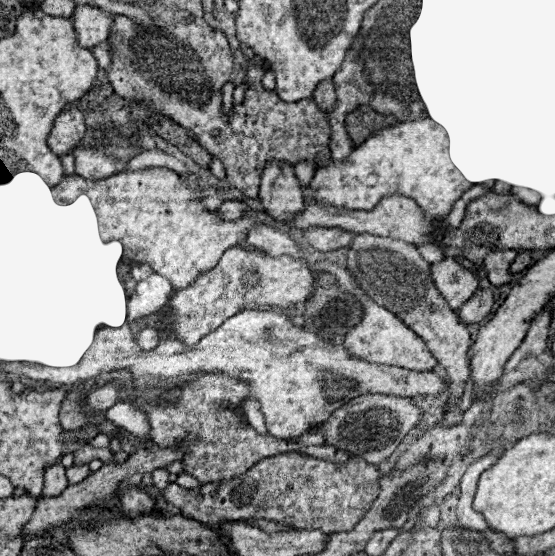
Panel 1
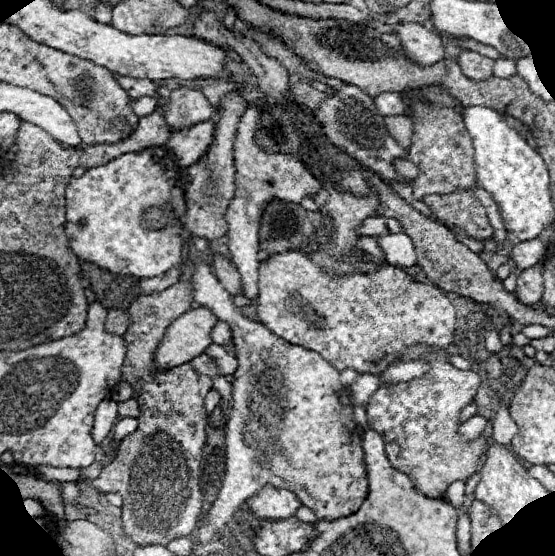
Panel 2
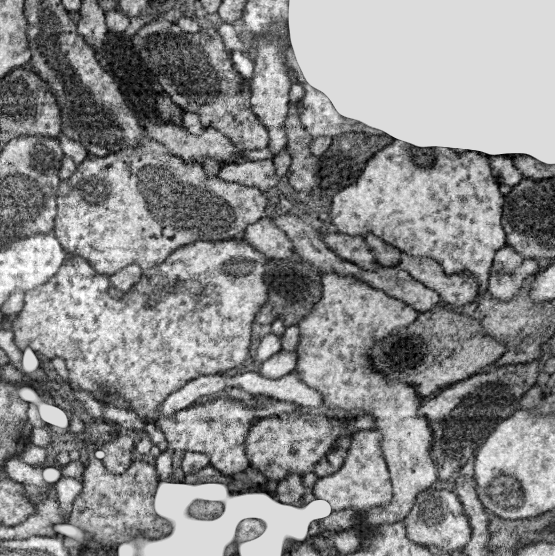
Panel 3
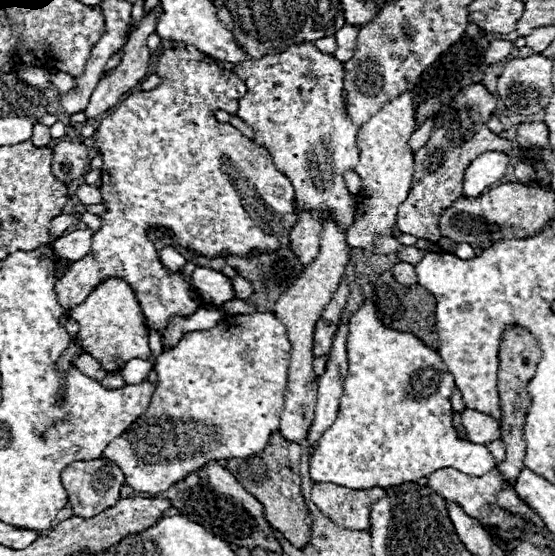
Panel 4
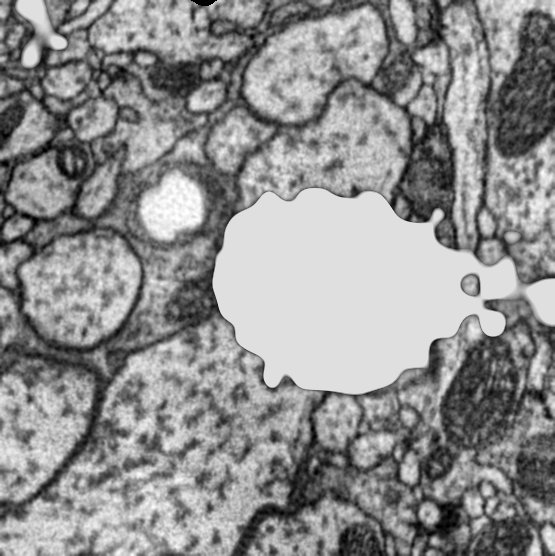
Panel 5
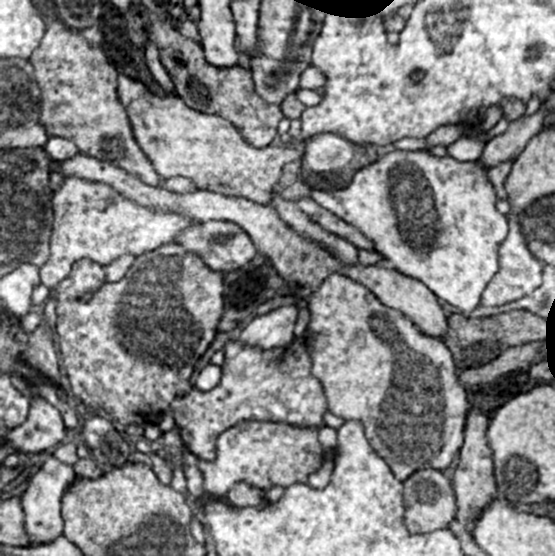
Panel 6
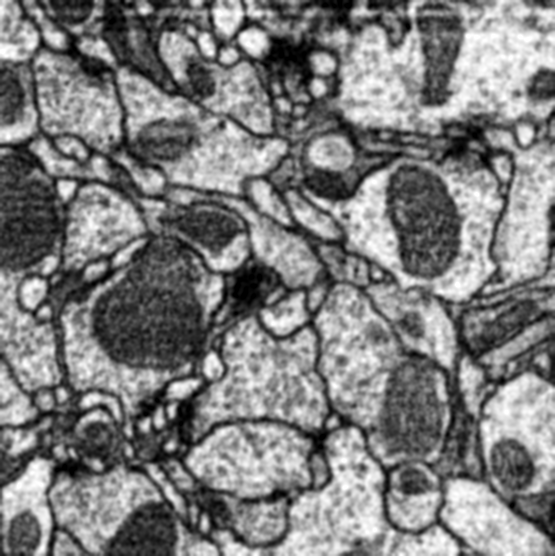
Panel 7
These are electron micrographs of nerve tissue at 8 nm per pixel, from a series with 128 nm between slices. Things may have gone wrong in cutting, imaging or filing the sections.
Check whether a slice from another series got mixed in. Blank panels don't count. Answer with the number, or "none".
5

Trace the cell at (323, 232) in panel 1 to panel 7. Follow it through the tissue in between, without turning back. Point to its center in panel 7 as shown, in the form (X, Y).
(220, 236)

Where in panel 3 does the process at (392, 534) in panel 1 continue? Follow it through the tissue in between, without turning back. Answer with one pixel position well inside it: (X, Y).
(333, 357)

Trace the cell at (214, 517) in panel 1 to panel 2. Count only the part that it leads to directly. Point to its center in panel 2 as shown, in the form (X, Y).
(441, 147)

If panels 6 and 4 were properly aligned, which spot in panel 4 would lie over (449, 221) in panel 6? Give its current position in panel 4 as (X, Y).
(387, 435)

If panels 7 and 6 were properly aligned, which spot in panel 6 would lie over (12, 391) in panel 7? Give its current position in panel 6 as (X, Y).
(15, 389)

